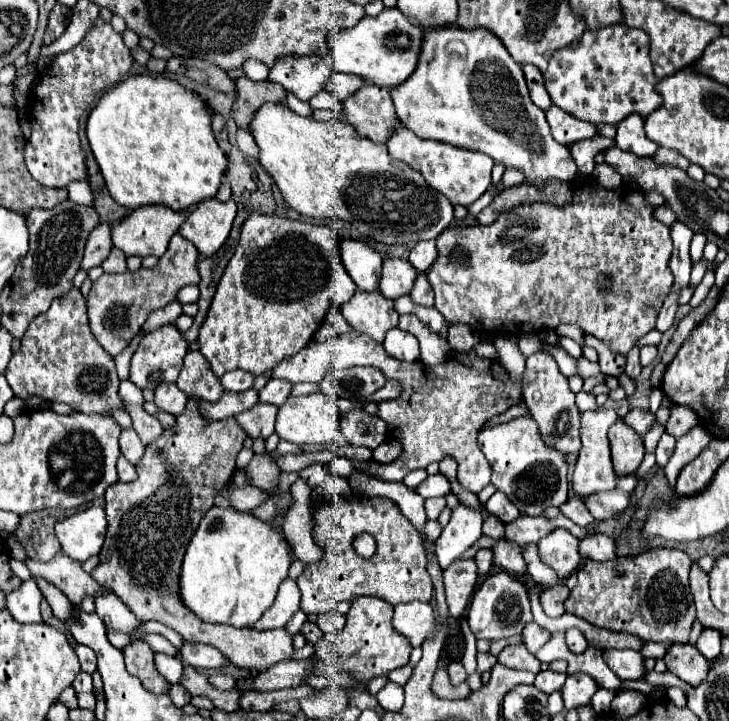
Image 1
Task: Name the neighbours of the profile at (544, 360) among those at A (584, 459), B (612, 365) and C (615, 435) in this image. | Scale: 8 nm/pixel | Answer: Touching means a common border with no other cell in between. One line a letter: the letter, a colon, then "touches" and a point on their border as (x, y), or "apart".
A: touches (580, 433)
B: apart
C: apart

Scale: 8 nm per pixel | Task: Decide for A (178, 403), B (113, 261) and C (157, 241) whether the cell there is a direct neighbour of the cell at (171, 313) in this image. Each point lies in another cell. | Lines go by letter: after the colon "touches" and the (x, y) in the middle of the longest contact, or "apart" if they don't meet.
A: apart
B: apart
C: apart

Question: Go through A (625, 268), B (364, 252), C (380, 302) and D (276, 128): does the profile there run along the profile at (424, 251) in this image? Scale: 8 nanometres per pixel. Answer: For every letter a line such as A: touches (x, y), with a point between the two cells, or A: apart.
A: touches (436, 256)
B: apart
C: apart
D: touches (424, 240)

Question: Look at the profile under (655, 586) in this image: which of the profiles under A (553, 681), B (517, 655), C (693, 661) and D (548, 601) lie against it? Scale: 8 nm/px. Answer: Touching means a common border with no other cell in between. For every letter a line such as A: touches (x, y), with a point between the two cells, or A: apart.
A: apart
B: apart
C: touches (679, 643)
D: touches (565, 601)

